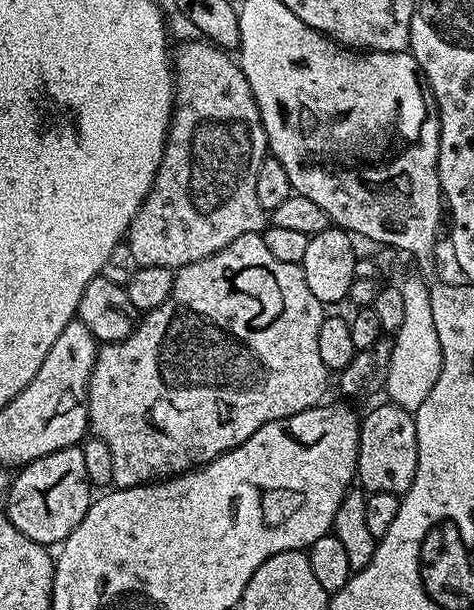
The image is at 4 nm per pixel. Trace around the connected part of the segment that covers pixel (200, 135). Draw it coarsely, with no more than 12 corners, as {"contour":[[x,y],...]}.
{"contour":[[172,53],[174,113],[130,224],[175,271],[261,234],[264,123],[241,65]]}

